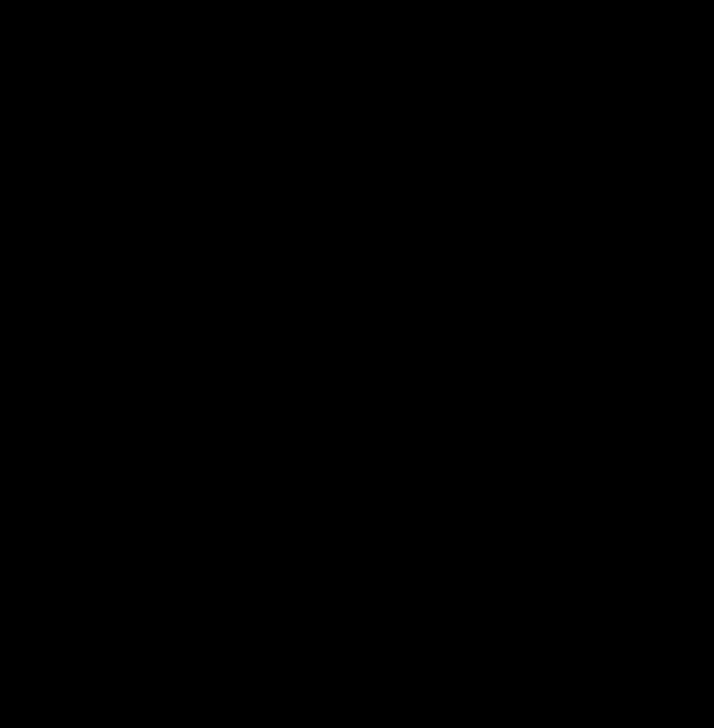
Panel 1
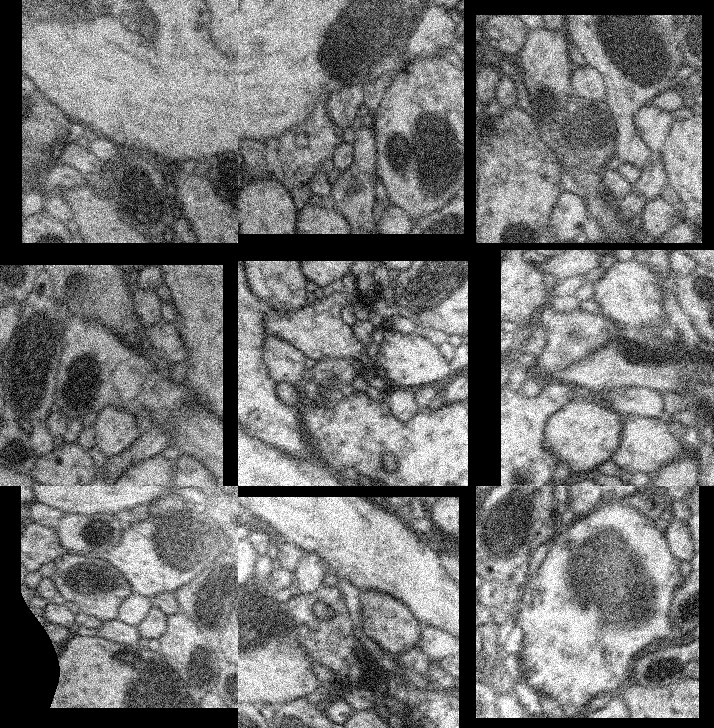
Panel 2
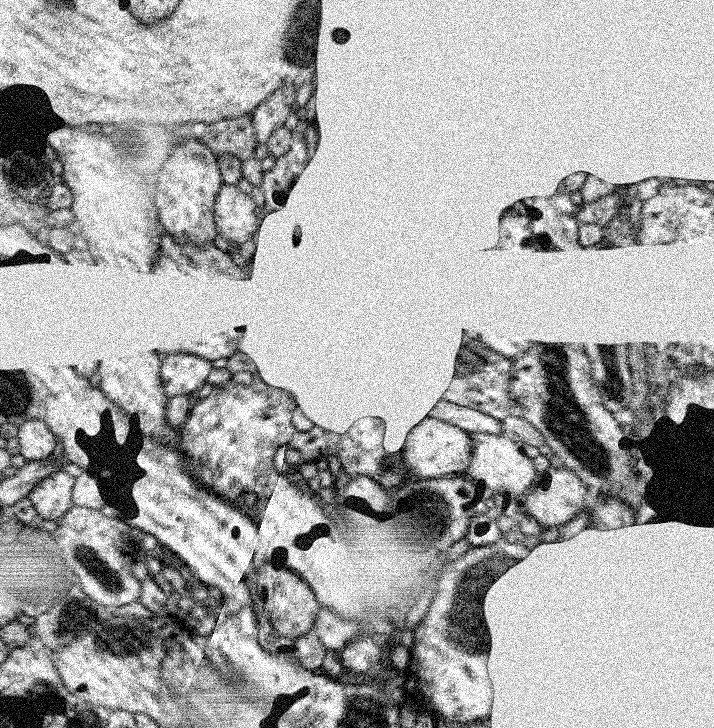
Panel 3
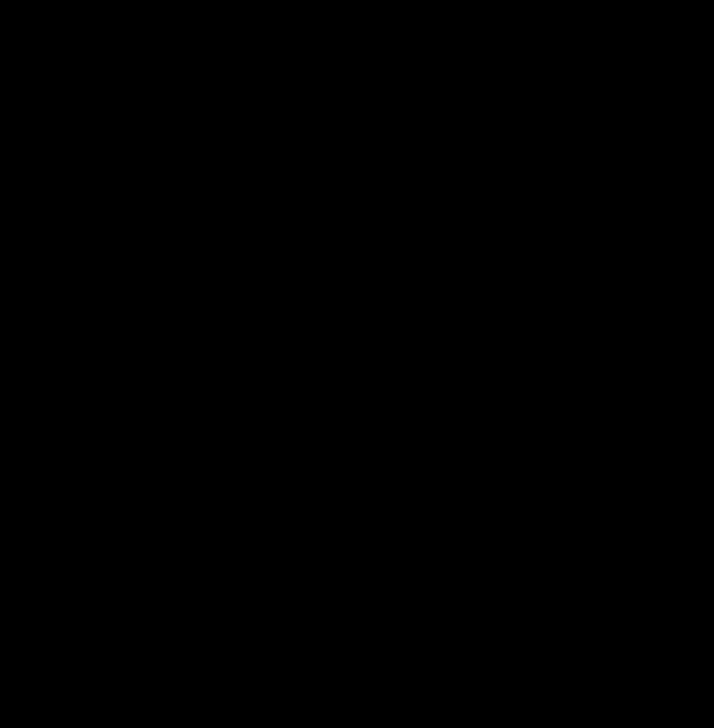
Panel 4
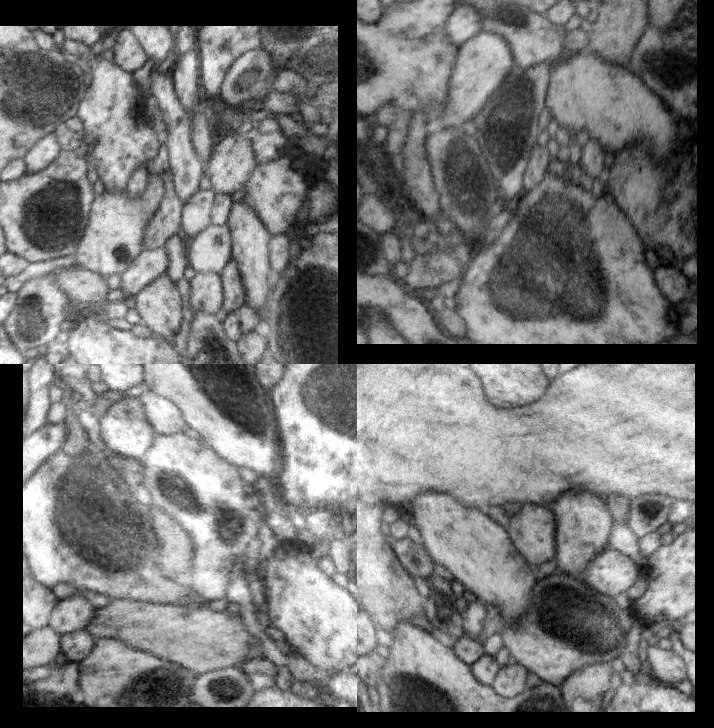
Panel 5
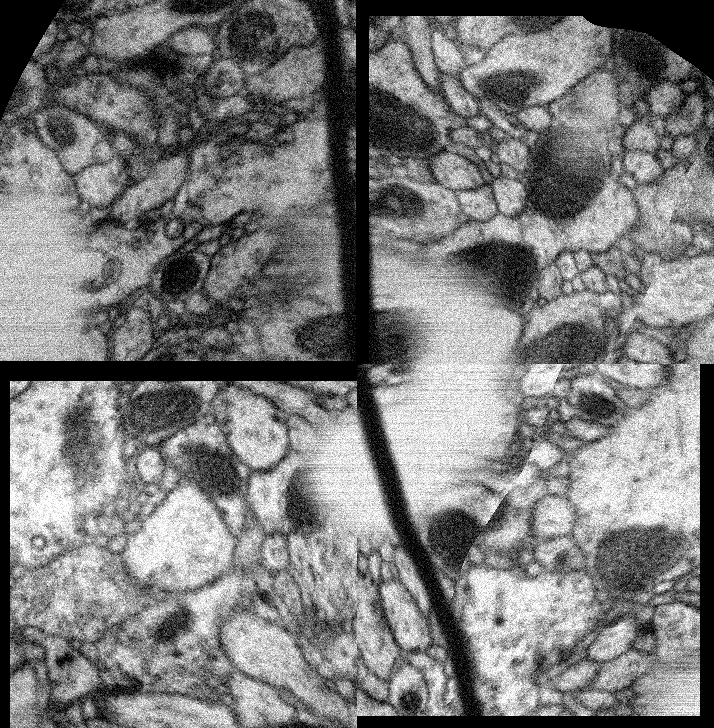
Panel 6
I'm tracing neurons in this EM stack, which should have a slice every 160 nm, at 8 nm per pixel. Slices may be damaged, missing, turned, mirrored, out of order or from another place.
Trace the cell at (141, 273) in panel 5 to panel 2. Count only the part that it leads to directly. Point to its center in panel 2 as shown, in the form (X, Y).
(570, 220)

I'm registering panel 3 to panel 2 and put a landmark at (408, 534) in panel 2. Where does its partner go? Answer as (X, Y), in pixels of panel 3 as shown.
(315, 504)

